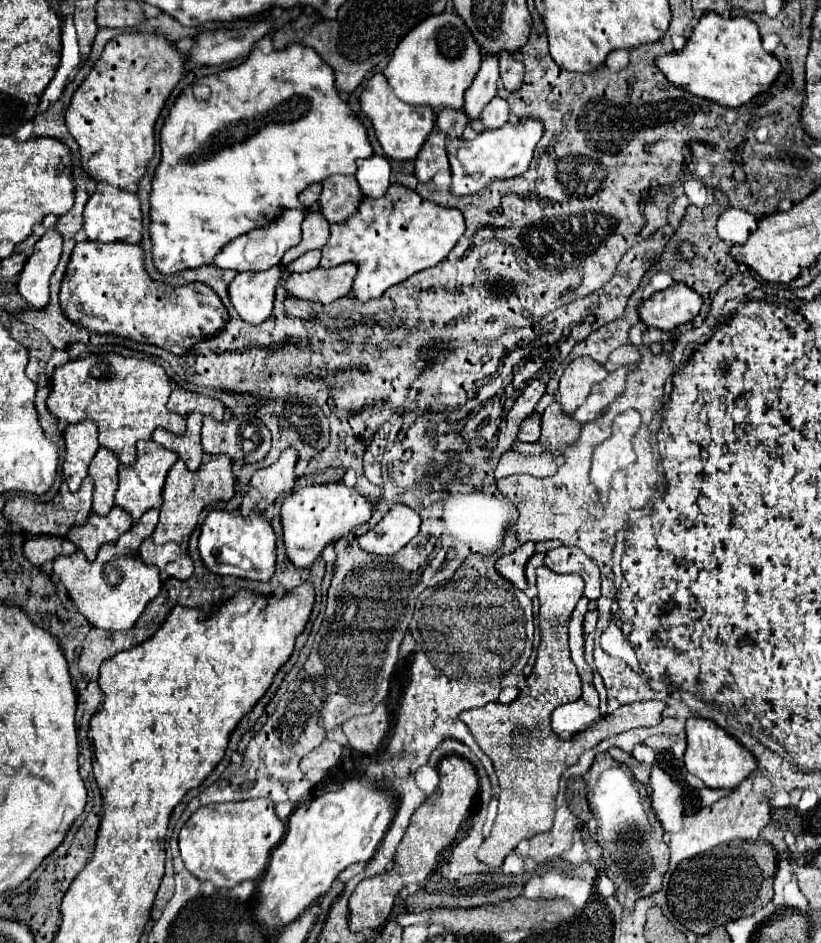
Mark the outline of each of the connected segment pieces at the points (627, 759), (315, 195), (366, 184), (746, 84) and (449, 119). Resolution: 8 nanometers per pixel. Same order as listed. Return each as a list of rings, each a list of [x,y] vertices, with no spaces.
[[[609,748],[609,754],[617,760],[617,762],[621,762],[621,764],[625,764],[635,778],[640,781],[643,785],[649,785],[649,778],[651,773],[651,767],[648,765],[641,764],[641,762],[637,762],[631,754],[627,754],[627,752],[623,752],[623,750],[619,750],[619,748]]]
[[[313,184],[313,186],[305,188],[305,190],[299,194],[299,202],[301,202],[305,208],[311,208],[311,206],[319,200],[319,194],[321,194],[321,184]]]
[[[371,156],[367,160],[357,162],[355,178],[365,196],[381,198],[389,188],[389,174],[391,174],[391,168],[385,156]]]
[[[703,14],[693,28],[687,44],[673,54],[657,56],[655,66],[673,86],[731,108],[737,108],[749,102],[753,96],[769,90],[769,86],[781,72],[779,60],[763,50],[761,36],[753,20],[725,20],[719,14]]]
[[[439,110],[437,112],[437,128],[443,130],[449,138],[461,138],[463,128],[467,126],[469,118],[463,110]]]

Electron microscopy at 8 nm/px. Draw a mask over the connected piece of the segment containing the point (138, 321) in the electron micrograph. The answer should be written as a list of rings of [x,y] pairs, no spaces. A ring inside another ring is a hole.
[[[77,242],[75,248],[73,248],[73,254],[71,254],[71,260],[69,260],[69,266],[67,266],[67,272],[65,272],[65,278],[63,278],[63,284],[61,284],[61,308],[63,312],[67,314],[67,318],[71,318],[71,322],[87,328],[89,332],[97,332],[97,334],[117,334],[117,336],[123,336],[123,338],[131,338],[135,342],[147,342],[147,344],[153,344],[153,346],[159,346],[159,348],[165,348],[173,354],[185,354],[193,344],[205,340],[205,338],[211,338],[215,332],[223,330],[225,322],[229,320],[229,314],[227,314],[227,308],[223,304],[223,300],[217,296],[217,292],[209,286],[205,286],[203,282],[189,282],[185,286],[171,286],[167,282],[157,282],[157,280],[151,280],[151,276],[147,274],[145,266],[143,266],[143,248],[139,244],[133,244],[133,246],[125,246],[125,244],[105,244],[101,246],[99,242]]]

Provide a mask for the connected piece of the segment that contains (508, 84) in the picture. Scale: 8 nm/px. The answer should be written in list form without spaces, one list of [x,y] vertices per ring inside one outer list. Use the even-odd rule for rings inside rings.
[[[499,54],[501,80],[507,90],[517,90],[523,82],[523,62],[515,58],[515,54]]]

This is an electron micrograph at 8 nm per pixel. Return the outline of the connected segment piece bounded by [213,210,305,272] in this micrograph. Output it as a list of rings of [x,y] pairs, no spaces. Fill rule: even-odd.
[[[283,210],[269,226],[263,226],[261,230],[251,230],[249,234],[241,234],[241,238],[235,238],[233,242],[229,242],[229,246],[225,246],[225,250],[221,250],[221,254],[217,254],[213,264],[221,266],[221,268],[231,268],[237,272],[267,270],[269,266],[281,264],[283,254],[301,242],[301,222],[303,220],[305,220],[305,212]]]

